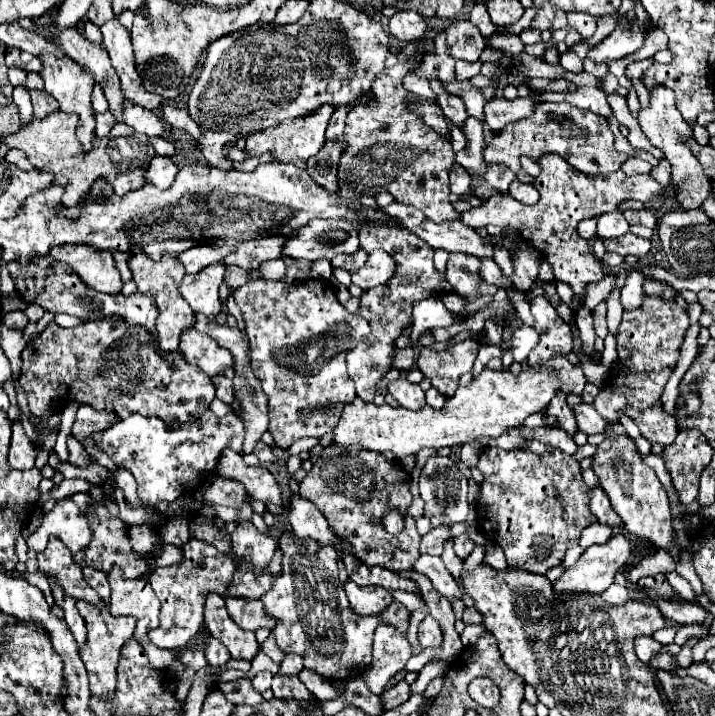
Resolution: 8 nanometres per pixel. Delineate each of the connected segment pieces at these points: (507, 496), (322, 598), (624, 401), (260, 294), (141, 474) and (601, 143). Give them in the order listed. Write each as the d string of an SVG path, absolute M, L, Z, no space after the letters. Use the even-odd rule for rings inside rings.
M484 447L476 467L484 475L480 497L476 503L478 525L490 541L502 547L510 569L546 575L546 571L550 571L552 567L562 565L566 549L578 545L582 529L594 523L590 503L586 503L590 489L582 479L582 467L574 457L566 455L560 449L536 455L530 451L504 451L500 447Z
M284 531L278 539L282 551L282 573L274 579L272 587L262 595L266 611L276 619L274 637L284 653L304 651L306 667L318 675L342 681L356 675L358 669L366 669L372 661L374 629L382 621L390 621L398 631L408 631L410 613L400 603L390 603L382 613L360 617L352 611L344 587L338 579L340 553L314 539L298 539L292 531Z
M648 295L638 309L624 311L616 337L618 359L604 387L594 399L596 411L608 421L604 435L610 435L614 427L620 425L618 411L622 411L640 427L640 433L650 443L666 443L666 439L672 443L676 439L678 429L674 415L666 413L660 397L670 373L676 367L678 351L688 325L690 321L686 309L682 309L676 301L664 301L660 295Z
M252 279L234 291L234 301L240 307L256 365L260 365L260 369L266 367L266 383L272 387L272 391L266 391L266 395L269 401L270 433L276 445L280 449L288 449L302 437L322 437L332 433L340 419L342 407L352 403L356 397L354 381L346 371L346 353L350 347L354 347L354 343L358 343L358 339L370 333L366 319L356 319L350 315L336 299L334 287L320 279L306 279L292 285L284 281Z
M206 411L194 423L166 423L158 417L130 415L128 419L122 419L104 431L104 435L94 435L94 443L98 443L98 447L102 447L102 451L106 451L118 467L126 467L134 475L138 483L138 495L144 503L174 501L180 495L180 489L199 489L206 477L214 475L214 463L222 449L234 449L242 453L242 423L238 423L234 415L216 417L212 411Z
M548 101L536 103L534 115L508 123L504 129L500 129L494 135L494 139L484 149L484 159L486 163L506 163L512 171L518 173L522 171L522 165L520 165L522 155L538 163L538 159L548 153L560 155L562 159L570 163L570 167L590 177L618 171L622 163L628 159L628 155L618 153L614 149L614 135L608 127L606 117L596 115L592 111L578 109L566 101L564 103L548 103ZM548 113L552 113L554 117L550 119Z

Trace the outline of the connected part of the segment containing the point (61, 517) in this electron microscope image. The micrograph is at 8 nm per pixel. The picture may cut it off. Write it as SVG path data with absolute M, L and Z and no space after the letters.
M66 497L58 501L50 513L44 515L40 529L32 533L26 543L30 549L40 553L44 551L50 535L58 537L72 553L78 553L90 543L92 529L88 527L86 517L82 517L78 505Z

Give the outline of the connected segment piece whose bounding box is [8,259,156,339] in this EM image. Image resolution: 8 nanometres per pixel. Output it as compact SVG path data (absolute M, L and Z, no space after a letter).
M38 259L38 263L30 263L30 267L18 267L18 263L10 263L8 271L16 283L18 295L26 303L38 303L44 311L68 313L68 315L80 317L82 321L96 321L96 319L104 319L110 315L120 315L130 325L146 327L150 331L150 335L156 339L156 335L154 335L156 307L154 307L154 299L150 299L150 295L132 293L126 297L122 293L118 293L118 295L96 293L66 263L62 263L62 261L58 263L56 259Z

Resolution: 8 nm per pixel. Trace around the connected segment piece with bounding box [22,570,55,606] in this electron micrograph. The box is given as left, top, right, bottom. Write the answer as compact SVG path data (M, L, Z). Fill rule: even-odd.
M37 570L36 572L29 573L28 575L23 574L22 577L30 584L37 586L43 592L45 599L50 606L55 604L48 579L41 571Z

